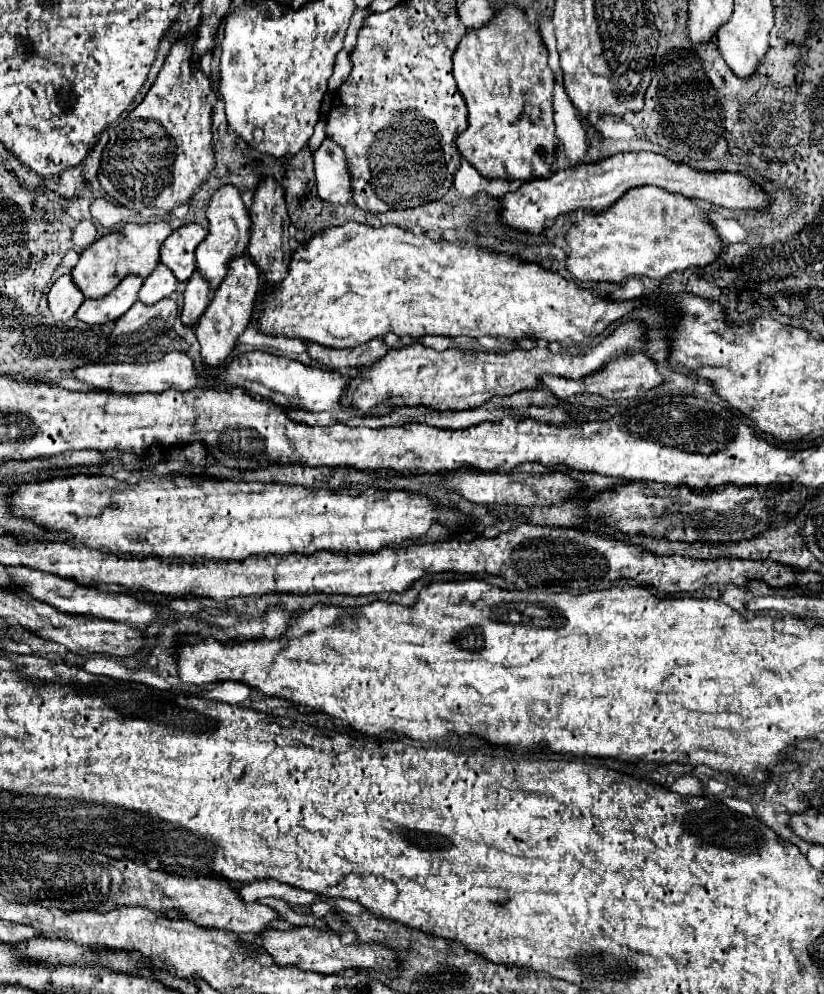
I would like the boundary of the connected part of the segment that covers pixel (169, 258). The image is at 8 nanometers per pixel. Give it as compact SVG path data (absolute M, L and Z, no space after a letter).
M188 223L176 229L166 243L162 243L160 259L162 263L178 277L178 281L190 279L192 271L196 269L194 251L198 243L208 235L208 231L198 223Z

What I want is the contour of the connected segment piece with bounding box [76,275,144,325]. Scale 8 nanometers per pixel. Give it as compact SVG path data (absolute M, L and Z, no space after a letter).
M126 275L126 279L108 295L100 299L86 299L76 311L76 317L88 325L102 325L106 321L120 319L134 305L134 301L138 301L142 281L144 279L138 275Z

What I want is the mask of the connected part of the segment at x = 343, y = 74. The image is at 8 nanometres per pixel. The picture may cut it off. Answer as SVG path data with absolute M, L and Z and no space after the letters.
M342 49L342 51L338 53L338 57L336 57L336 67L334 67L334 73L332 73L332 77L330 77L328 91L334 93L334 91L346 81L346 77L350 75L350 71L352 71L352 63L350 63L348 51Z

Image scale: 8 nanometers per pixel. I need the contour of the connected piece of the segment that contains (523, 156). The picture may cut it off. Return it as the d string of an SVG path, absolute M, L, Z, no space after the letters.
M514 5L500 11L482 29L470 31L454 53L454 79L468 107L468 127L456 139L462 157L486 179L530 181L550 177L556 163L556 135L552 121L554 73L548 67L548 51L542 37L526 21L526 15Z

